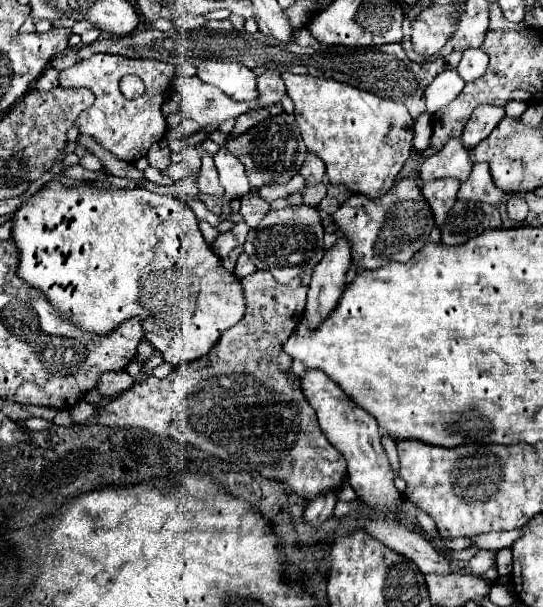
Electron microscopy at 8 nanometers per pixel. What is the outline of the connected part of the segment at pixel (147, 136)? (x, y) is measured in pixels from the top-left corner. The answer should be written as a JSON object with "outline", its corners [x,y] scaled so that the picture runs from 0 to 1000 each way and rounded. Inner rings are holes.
{"outline":[[[171,91],[168,97],[157,97],[157,100],[145,100],[138,104],[134,110],[120,114],[109,120],[109,143],[160,143],[171,157],[175,157],[175,166],[164,180],[157,180],[145,196],[138,199],[138,209],[145,213],[145,219],[153,222],[168,222],[186,242],[193,242],[197,249],[204,249],[215,262],[223,265],[234,265],[234,269],[249,269],[252,262],[267,259],[274,242],[282,236],[289,236],[293,229],[300,229],[300,222],[308,219],[308,203],[304,203],[304,193],[297,186],[297,173],[304,170],[308,163],[308,150],[311,150],[311,140],[319,137],[319,130],[326,127],[326,114],[322,107],[315,104],[300,104],[300,100],[278,100],[278,97],[227,97],[219,91]],[[227,124],[256,124],[267,137],[267,153],[252,163],[234,163],[223,150],[219,150],[219,133]]]}

